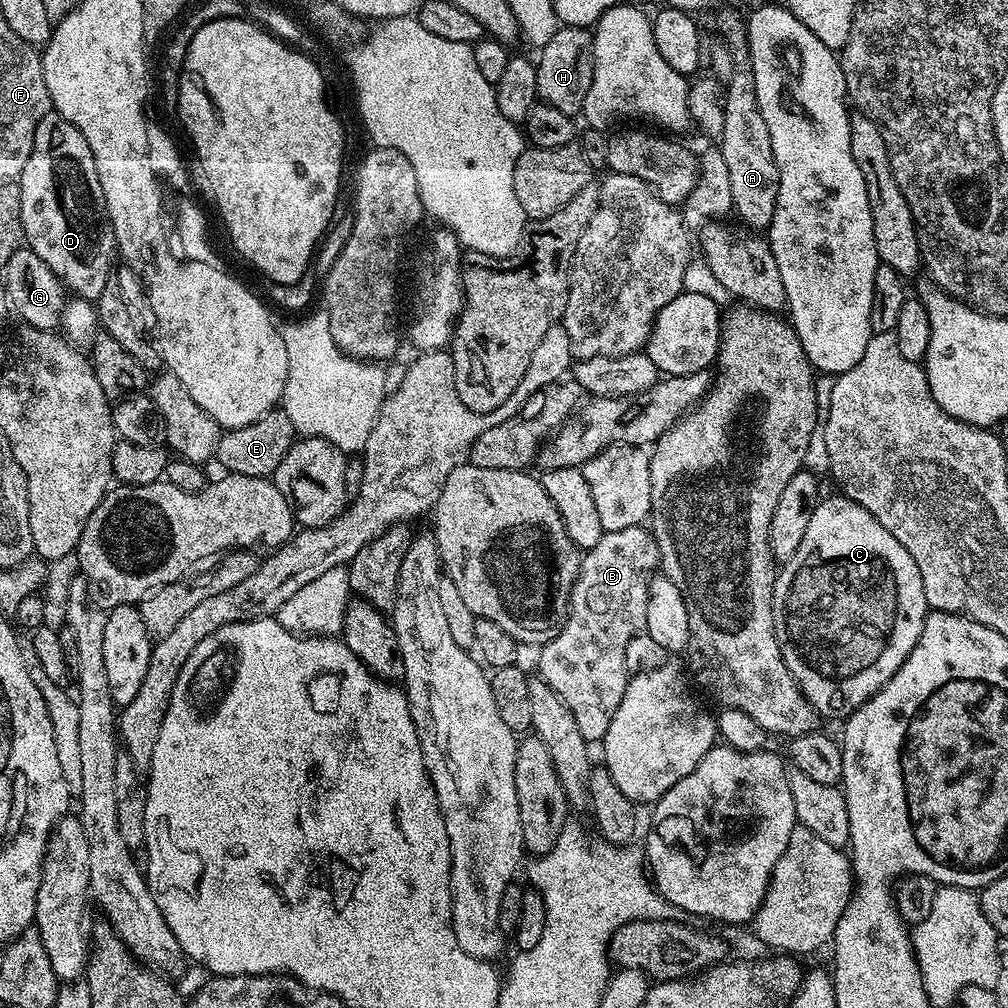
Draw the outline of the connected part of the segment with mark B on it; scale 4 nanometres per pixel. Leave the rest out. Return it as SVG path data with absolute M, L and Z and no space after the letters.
M637 526L626 530L614 530L605 532L603 538L598 542L598 546L587 549L583 553L580 561L580 572L576 575L576 581L572 587L572 596L568 599L568 615L563 621L562 627L557 631L553 640L548 640L539 649L540 657L536 660L536 668L539 679L544 680L566 702L570 714L574 714L574 722L578 722L578 730L582 730L582 738L590 742L603 741L606 730L610 730L610 722L614 718L614 710L618 710L618 702L622 702L622 694L626 694L626 686L630 679L630 673L626 670L626 645L632 636L639 636L644 632L646 626L646 598L648 597L648 583L652 580L660 562L660 551L656 545L656 539L652 537L651 531L647 527Z

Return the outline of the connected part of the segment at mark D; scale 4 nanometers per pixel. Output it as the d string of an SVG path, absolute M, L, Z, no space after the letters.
M50 111L42 118L42 122L38 122L38 130L34 130L34 146L30 150L30 158L26 158L26 166L18 177L18 183L22 190L22 226L24 227L24 239L27 247L32 248L34 254L38 254L38 258L42 258L42 262L46 262L46 266L50 266L50 270L54 270L54 274L64 283L65 289L69 293L75 294L82 300L93 302L99 300L102 290L106 290L106 282L113 279L114 276L112 259L115 261L118 256L116 239L102 194L102 182L98 178L98 170L94 166L94 154L90 150L86 138L82 138L80 131L69 120L62 118L59 112Z

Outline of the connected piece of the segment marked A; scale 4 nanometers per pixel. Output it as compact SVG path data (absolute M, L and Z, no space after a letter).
M726 8L719 13L721 16L716 24L720 27L719 39L728 45L734 58L736 73L726 81L724 125L718 147L722 158L726 158L730 173L730 194L735 215L740 215L749 224L745 224L749 229L764 230L774 218L780 175L774 158L774 146L770 146L770 130L766 130L766 122L758 106L758 94L754 90L754 74L748 53L748 26L743 15L739 16L734 9Z

